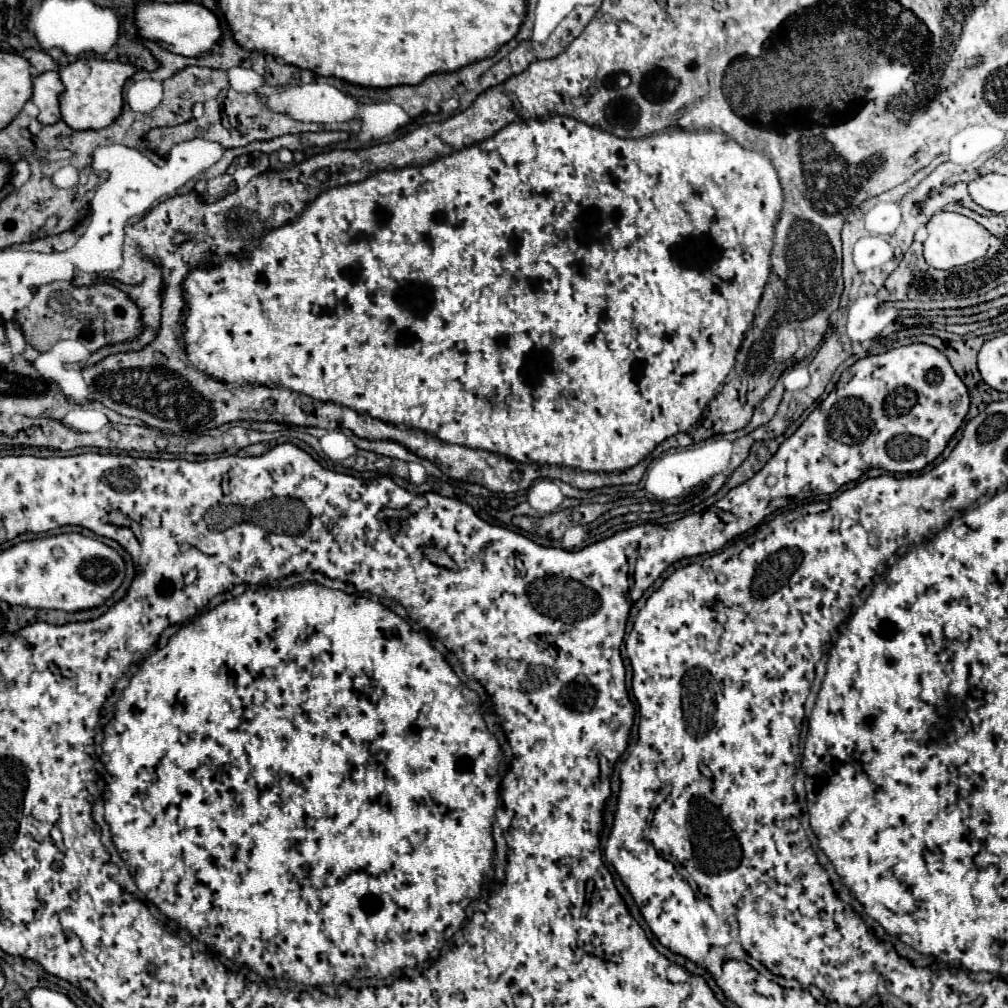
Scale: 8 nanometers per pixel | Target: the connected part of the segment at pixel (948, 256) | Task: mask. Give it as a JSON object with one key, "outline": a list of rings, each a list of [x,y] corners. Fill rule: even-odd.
{"outline":[[[940,212],[940,214],[934,214],[932,220],[928,222],[928,238],[924,242],[924,260],[932,268],[940,268],[940,270],[964,266],[974,260],[980,260],[988,252],[990,238],[992,234],[984,226],[980,226],[976,220],[956,212]]]}

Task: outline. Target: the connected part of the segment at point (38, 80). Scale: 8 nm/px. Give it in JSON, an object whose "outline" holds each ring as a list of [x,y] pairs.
{"outline":[[[42,72],[40,76],[34,78],[32,102],[40,110],[38,120],[42,124],[54,124],[60,120],[60,106],[58,106],[60,92],[62,92],[62,82],[58,78],[58,72]]]}

